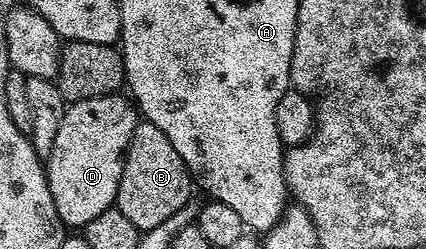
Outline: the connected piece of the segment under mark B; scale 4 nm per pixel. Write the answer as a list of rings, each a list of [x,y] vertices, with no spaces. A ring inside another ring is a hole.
[[[139,120],[126,148],[126,158],[122,160],[116,202],[120,215],[125,215],[132,222],[132,227],[139,231],[160,227],[164,219],[172,219],[176,211],[191,204],[190,185],[192,186],[192,178],[184,159],[180,159],[180,154],[176,147],[172,147],[168,135],[164,135],[164,131],[160,131],[160,127],[150,121]]]

